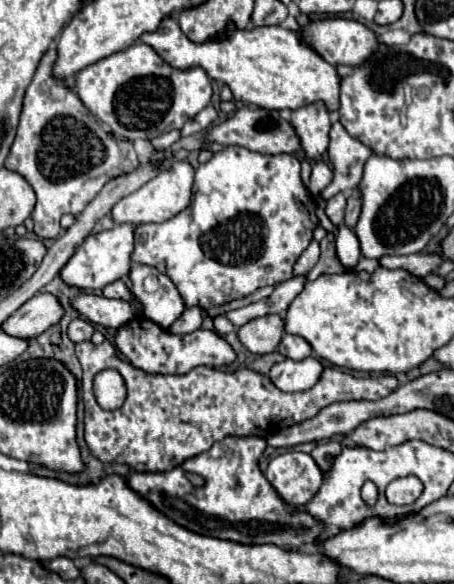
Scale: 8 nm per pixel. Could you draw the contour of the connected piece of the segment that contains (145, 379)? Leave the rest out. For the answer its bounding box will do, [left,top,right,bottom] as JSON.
[75,340,397,472]

